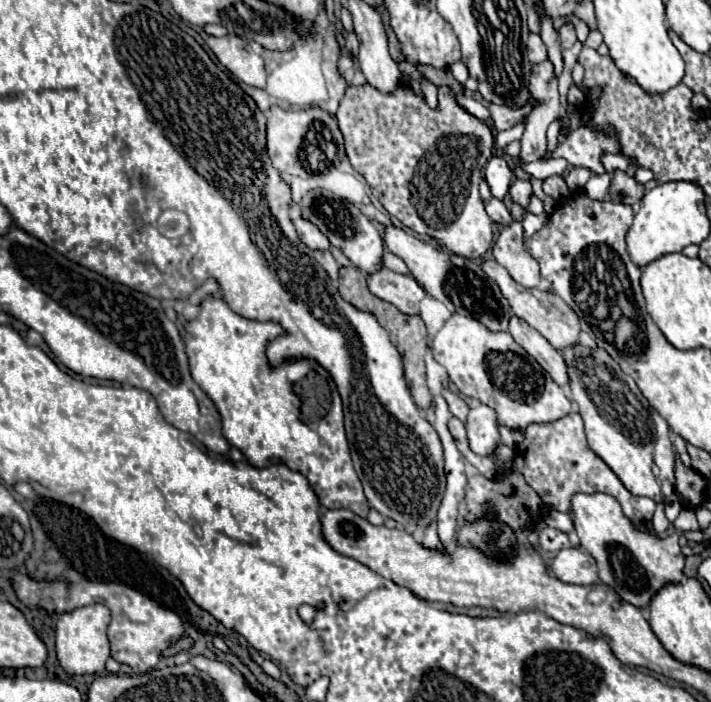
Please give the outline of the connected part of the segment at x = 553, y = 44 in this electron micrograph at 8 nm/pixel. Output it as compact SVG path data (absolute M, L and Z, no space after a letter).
M548 17L542 19L542 29L540 29L540 37L544 41L544 45L548 47L548 57L552 59L554 67L556 67L556 75L562 73L562 55L560 55L560 39L556 29L552 27L552 21Z

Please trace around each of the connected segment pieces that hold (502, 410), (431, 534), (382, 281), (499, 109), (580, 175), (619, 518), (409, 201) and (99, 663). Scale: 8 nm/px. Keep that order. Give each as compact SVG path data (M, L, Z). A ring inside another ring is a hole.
M454 313L434 337L432 351L434 359L446 367L446 373L450 381L458 387L458 391L468 397L476 397L484 405L492 407L498 413L500 425L506 425L510 429L524 429L530 423L548 423L562 419L572 411L570 399L566 397L564 389L506 331L490 331L478 319Z
M430 523L430 525L428 525L428 529L424 531L422 545L424 545L426 549L438 549L440 539L438 539L438 535L436 535L436 523Z
M390 269L368 275L368 287L376 297L396 305L406 315L418 315L418 305L426 297L426 291L416 283L412 275L400 275Z
M530 97L522 107L508 107L508 105L492 103L490 105L490 115L492 115L492 121L494 121L494 129L502 131L502 129L508 129L508 127L516 125L518 121L524 121L534 107L536 107L534 97Z
M572 167L570 173L568 173L568 177L566 177L566 183L574 191L574 189L584 187L590 177L594 177L594 173L590 169L586 169L586 167Z
M574 493L572 495L572 521L576 527L576 533L580 537L580 547L588 551L598 565L598 577L602 583L612 587L624 601L636 605L636 607L648 607L648 599L664 585L664 583L680 583L684 579L684 555L678 545L678 535L666 535L660 537L650 531L640 531L622 511L620 503L606 493Z
M368 83L360 87L350 85L340 101L336 119L340 123L340 131L346 141L346 155L352 167L362 173L372 189L372 195L392 217L416 233L434 237L456 255L472 259L484 257L484 253L492 247L492 219L488 219L478 193L478 185L482 181L478 159L482 155L484 139L494 139L494 135L490 125L458 105L450 87L438 87L438 107L432 109L410 85L400 83L396 91L390 93L382 93Z
M94 603L86 607L72 609L58 615L56 623L56 653L62 669L68 675L86 675L86 673L104 673L104 663L110 657L106 627L110 623L110 609L106 605Z

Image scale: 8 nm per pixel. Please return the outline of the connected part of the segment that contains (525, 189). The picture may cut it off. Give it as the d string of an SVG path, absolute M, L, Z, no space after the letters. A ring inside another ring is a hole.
M516 179L514 185L510 185L510 199L520 203L522 207L528 207L528 199L530 199L530 183L528 181L522 181L522 179Z

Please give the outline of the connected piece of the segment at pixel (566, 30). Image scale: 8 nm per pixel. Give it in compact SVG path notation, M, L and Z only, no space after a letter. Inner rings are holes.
M573 23L563 25L559 31L559 35L561 45L564 49L571 47L577 41L576 30Z

